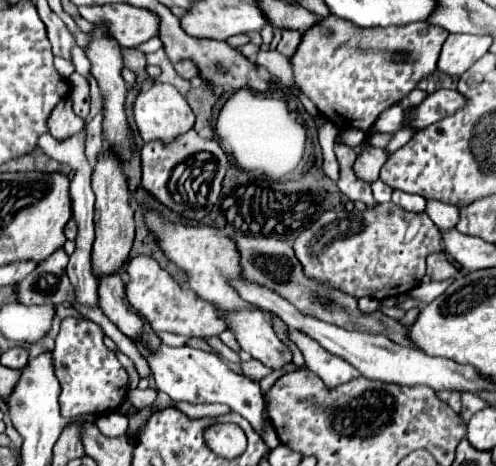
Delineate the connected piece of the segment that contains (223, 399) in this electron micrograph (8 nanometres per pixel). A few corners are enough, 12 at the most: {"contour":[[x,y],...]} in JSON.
{"contour":[[188,345],[148,351],[158,391],[224,403],[272,450],[280,440],[260,385],[216,353]]}

